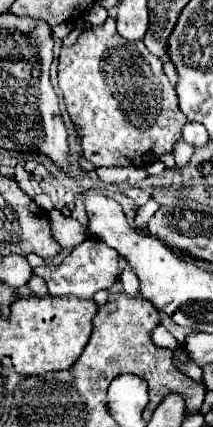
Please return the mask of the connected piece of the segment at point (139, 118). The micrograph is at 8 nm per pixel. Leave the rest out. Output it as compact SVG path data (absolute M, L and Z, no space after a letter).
M107 18L101 26L85 28L77 42L63 48L57 60L59 88L65 98L67 112L79 130L83 156L99 166L137 166L147 168L159 156L173 150L181 138L181 128L187 124L177 106L177 96L163 72L163 64L153 56L141 40L125 40L115 30L115 20Z

